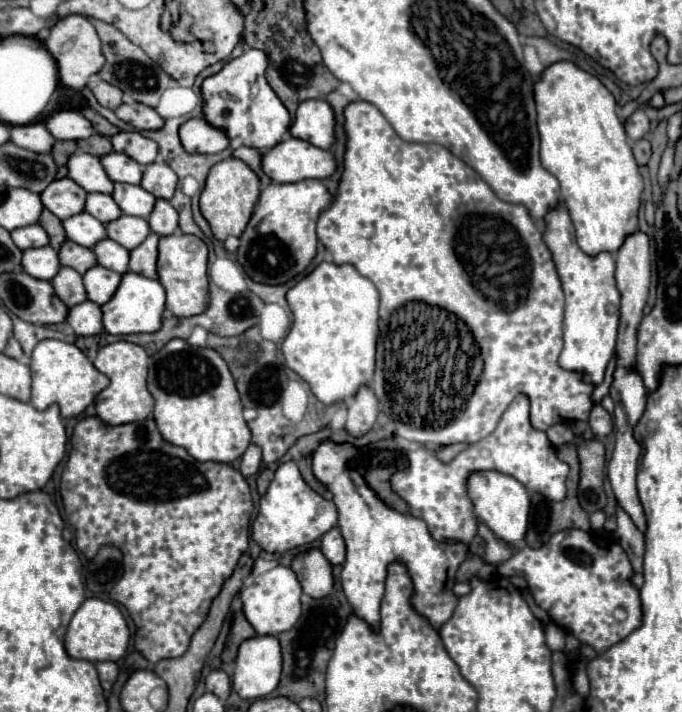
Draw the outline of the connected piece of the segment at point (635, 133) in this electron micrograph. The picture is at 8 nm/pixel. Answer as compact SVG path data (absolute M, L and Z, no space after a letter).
M637 109L627 121L625 121L625 131L627 131L627 137L637 141L637 139L643 139L649 131L649 119L645 115L643 109Z

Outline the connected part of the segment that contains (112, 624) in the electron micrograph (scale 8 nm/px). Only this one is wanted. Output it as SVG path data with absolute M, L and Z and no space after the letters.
M85 599L83 605L73 615L67 635L65 635L65 649L67 655L73 659L85 659L85 661L117 661L125 655L129 645L129 627L121 615L121 611L103 599Z

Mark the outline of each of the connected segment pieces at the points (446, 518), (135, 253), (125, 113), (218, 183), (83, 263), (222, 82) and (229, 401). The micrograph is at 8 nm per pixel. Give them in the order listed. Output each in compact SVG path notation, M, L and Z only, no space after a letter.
M517 395L513 403L503 413L497 429L477 441L471 443L469 449L459 453L451 463L441 463L433 451L415 449L409 451L409 467L391 477L395 493L407 501L411 507L411 515L421 517L431 535L437 541L443 539L459 539L465 545L471 543L477 529L477 515L473 511L471 501L465 491L465 477L473 471L495 469L507 475L513 475L527 489L545 495L551 501L565 499L565 477L569 473L569 465L559 461L555 455L555 447L547 441L543 431L535 431L529 423L529 403L525 395Z
M149 233L147 239L131 251L129 271L139 273L143 277L157 279L157 267L155 267L155 263L157 263L157 241L159 241L159 237L155 233Z
M123 103L121 107L115 109L115 115L117 115L121 121L133 125L137 131L143 131L143 129L153 129L153 131L155 131L155 129L163 127L163 123L165 123L165 121L157 115L155 109L151 109L151 107L147 107L147 105L141 105L141 103L135 103L135 105Z
M225 159L221 163L217 163L215 167L211 167L201 199L199 199L199 207L203 217L207 219L215 239L225 241L229 235L239 237L245 231L245 225L253 213L253 207L257 203L259 197L259 179L257 175L239 159Z
M65 241L61 245L61 249L59 249L59 261L61 261L61 265L71 267L77 273L83 275L89 267L93 267L97 263L97 257L95 257L95 253L91 249L81 247L81 245L73 243L73 241Z
M249 49L241 57L231 59L223 69L207 77L201 85L203 95L203 119L223 131L227 139L241 139L245 147L271 149L289 131L289 111L265 81L267 55L259 49Z
M171 339L161 351L157 351L151 359L149 367L149 393L155 399L153 417L165 441L175 443L197 461L217 461L217 463L231 463L245 453L251 443L251 429L243 419L243 405L233 381L233 375L223 361L223 357L209 347L193 347L183 339Z

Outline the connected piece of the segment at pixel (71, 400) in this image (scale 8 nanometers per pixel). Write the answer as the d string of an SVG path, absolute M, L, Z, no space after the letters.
M43 339L37 343L31 355L31 377L31 405L39 411L45 411L49 405L57 403L61 407L61 417L81 415L95 401L95 395L103 391L109 383L109 379L95 369L95 365L85 357L81 349L57 339Z

